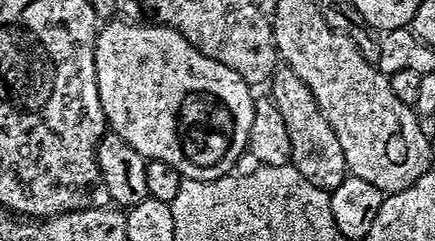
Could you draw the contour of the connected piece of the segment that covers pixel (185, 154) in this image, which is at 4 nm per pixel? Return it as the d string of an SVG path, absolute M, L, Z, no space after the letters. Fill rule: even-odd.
M116 18L99 29L96 38L96 73L98 74L98 98L102 102L104 117L108 119L108 127L111 131L121 137L146 161L157 160L158 162L170 162L174 170L178 170L181 177L186 180L217 180L229 175L232 168L240 160L240 155L249 151L248 139L250 128L254 121L255 99L253 89L230 66L222 66L222 62L214 62L206 58L190 43L180 32L163 26L153 26L147 22L125 22Z

